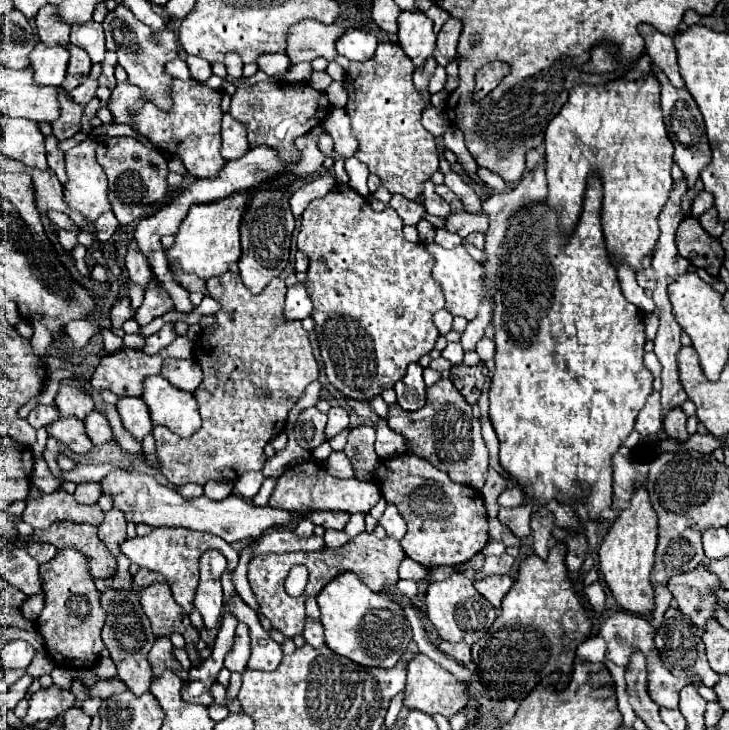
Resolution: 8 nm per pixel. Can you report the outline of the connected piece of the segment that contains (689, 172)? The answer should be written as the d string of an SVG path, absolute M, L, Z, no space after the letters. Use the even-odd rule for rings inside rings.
M653 64L653 72L657 76L657 80L661 82L663 90L661 90L661 110L663 110L663 116L665 116L665 124L667 124L667 132L669 132L669 138L675 146L675 154L673 154L673 160L679 164L679 168L683 170L685 178L687 178L687 186L693 188L701 170L709 164L711 160L711 148L709 148L709 142L707 142L707 136L705 136L705 122L703 122L703 116L699 112L699 106L697 102L693 100L693 96L689 94L687 88L675 88L671 86L671 82L667 80L667 76Z

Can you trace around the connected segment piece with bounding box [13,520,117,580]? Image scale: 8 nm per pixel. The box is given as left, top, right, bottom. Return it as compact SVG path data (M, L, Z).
M59 520L51 528L33 530L33 534L27 538L21 534L17 534L13 538L15 546L27 546L29 542L47 542L57 548L71 546L71 548L79 550L87 558L87 568L89 568L89 574L93 580L97 580L97 578L107 580L107 578L115 578L115 574L117 574L117 562L105 548L105 544L101 544L95 526Z

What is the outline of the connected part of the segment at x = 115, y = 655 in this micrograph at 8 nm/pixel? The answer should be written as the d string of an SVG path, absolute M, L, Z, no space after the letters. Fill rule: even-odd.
M141 568L137 572L137 576L133 576L133 590L131 592L119 592L119 590L107 588L101 594L101 606L107 610L107 622L105 622L105 628L103 628L103 634L101 634L103 642L105 642L105 648L111 652L111 660L117 666L119 680L125 682L125 686L137 696L147 692L151 682L153 682L153 672L149 668L147 654L149 654L149 650L155 642L155 634L151 632L151 624L149 624L147 616L143 614L141 604L137 600L137 592L143 586L149 586L153 582L165 582L165 578L151 572L151 570Z

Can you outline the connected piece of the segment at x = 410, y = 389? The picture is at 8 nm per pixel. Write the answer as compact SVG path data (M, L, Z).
M409 364L407 374L403 380L395 384L397 402L403 410L415 412L425 406L425 382L423 382L423 368L419 364Z

